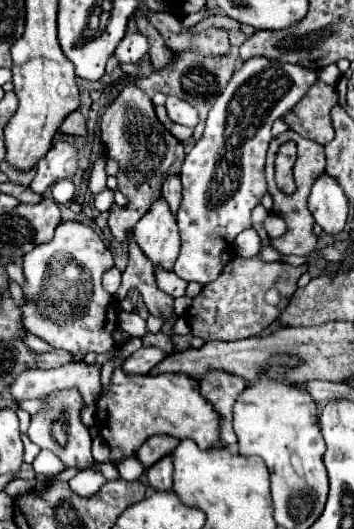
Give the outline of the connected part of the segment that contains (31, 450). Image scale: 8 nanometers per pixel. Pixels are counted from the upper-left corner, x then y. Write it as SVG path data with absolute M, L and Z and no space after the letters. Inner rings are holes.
M21 434L22 442L24 443L23 462L33 462L33 458L39 454L39 446L35 442L31 442L26 434Z

